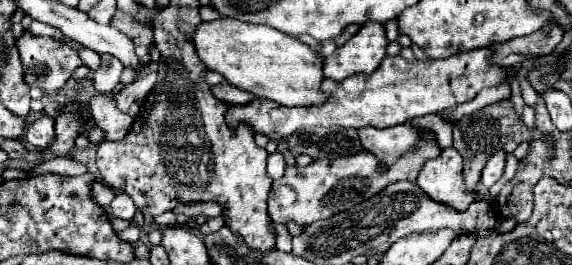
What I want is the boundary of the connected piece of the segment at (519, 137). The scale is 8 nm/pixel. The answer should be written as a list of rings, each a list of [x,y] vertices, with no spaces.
[[[500,101],[494,105],[488,105],[472,115],[462,117],[460,121],[454,123],[454,147],[460,151],[460,155],[464,157],[464,181],[466,187],[470,191],[476,191],[482,169],[486,167],[486,161],[494,155],[494,151],[502,149],[508,141],[532,141],[532,139],[542,139],[544,135],[536,129],[536,131],[528,131],[524,127],[524,123],[518,119],[512,101]]]

